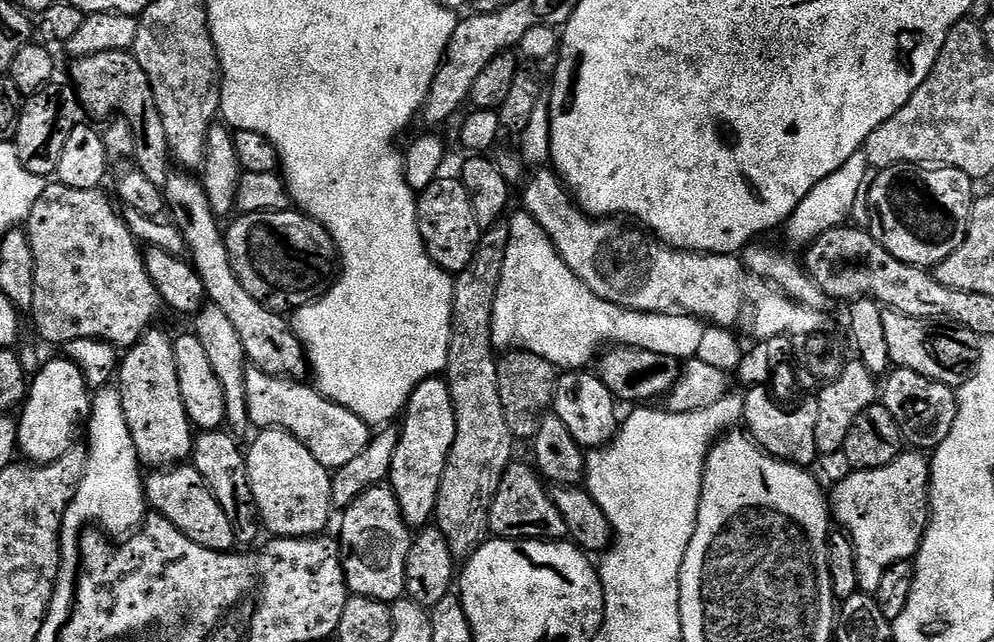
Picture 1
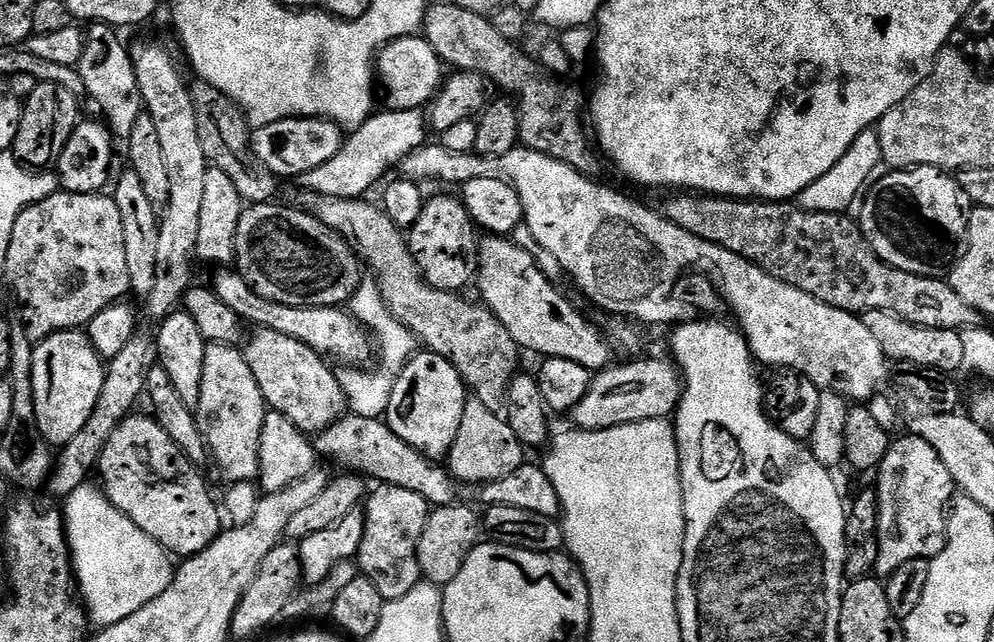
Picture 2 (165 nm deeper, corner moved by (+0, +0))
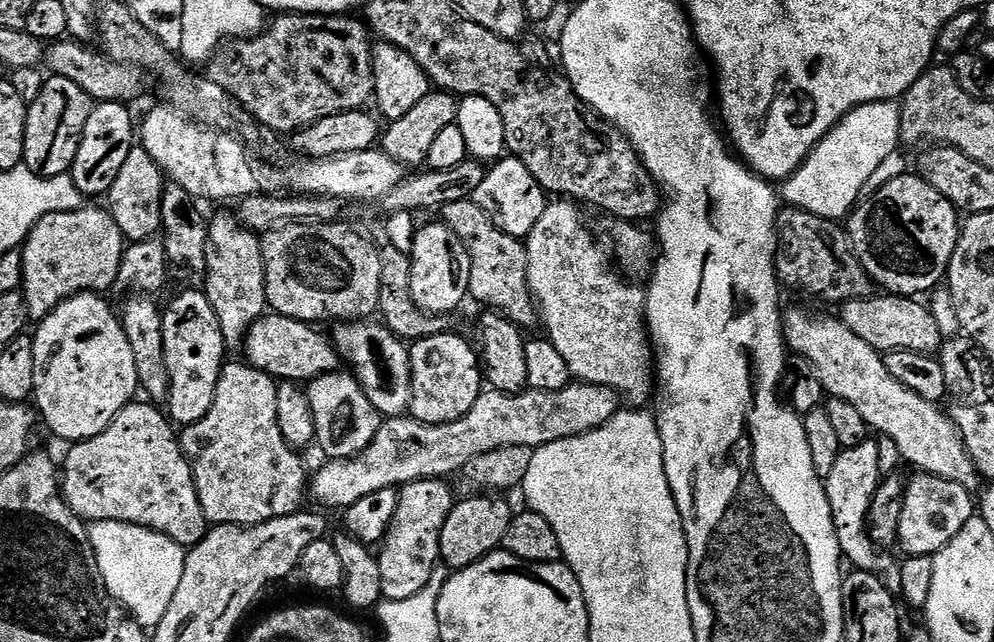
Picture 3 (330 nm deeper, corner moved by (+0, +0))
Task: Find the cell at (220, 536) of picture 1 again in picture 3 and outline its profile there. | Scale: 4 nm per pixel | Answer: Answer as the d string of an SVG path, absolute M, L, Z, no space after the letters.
M133 402L126 405L98 434L89 440L82 440L71 445L72 448L62 460L60 490L64 500L74 510L74 514L85 522L113 520L124 524L136 524L148 528L159 536L170 538L181 546L197 544L209 530L209 523L204 518L200 500L196 497L196 486L192 483L192 470L188 459L180 446L178 432L170 423L167 415L151 402Z

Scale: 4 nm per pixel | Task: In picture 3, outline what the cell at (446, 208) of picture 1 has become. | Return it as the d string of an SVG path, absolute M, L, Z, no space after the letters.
M433 222L425 229L415 232L410 255L412 275L410 294L412 301L430 316L448 316L470 293L470 254L468 248L443 222Z

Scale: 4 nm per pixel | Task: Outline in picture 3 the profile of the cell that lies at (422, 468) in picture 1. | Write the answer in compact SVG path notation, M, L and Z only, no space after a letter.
M449 330L446 332L439 332L433 336L423 336L421 340L415 341L415 343L411 345L410 355L412 357L412 393L410 394L410 402L408 403L408 412L413 420L417 420L423 424L445 424L446 422L454 422L458 418L462 418L462 414L466 414L466 410L470 410L470 406L474 406L474 402L478 397L480 397L480 393L482 391L482 365L477 349L473 347L471 343L468 345L462 337L455 336L454 332L455 331Z

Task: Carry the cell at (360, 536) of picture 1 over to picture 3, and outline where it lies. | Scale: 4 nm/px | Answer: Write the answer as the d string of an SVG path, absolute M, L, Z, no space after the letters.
M440 478L415 480L399 489L398 510L394 510L388 533L378 548L384 600L401 600L418 594L441 563L440 535L454 503L451 490L444 484L447 483Z

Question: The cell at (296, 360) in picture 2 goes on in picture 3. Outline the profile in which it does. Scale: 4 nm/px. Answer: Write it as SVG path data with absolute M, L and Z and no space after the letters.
M327 372L306 384L310 410L314 412L315 443L320 444L328 460L349 460L351 456L362 454L362 450L366 450L366 446L374 440L374 434L378 434L382 423L380 413L372 405L370 398L366 398L355 375L345 372Z

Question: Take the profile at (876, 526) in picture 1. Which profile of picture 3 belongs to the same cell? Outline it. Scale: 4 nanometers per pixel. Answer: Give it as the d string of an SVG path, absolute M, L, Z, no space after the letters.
M920 472L907 481L904 490L902 522L898 522L898 548L904 556L933 557L952 541L966 522L970 522L973 514L974 496L969 489L958 486L958 482Z

